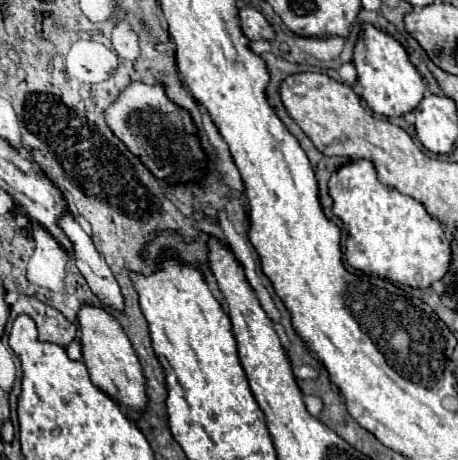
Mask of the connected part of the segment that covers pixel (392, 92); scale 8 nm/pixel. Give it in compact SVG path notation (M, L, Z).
M363 25L363 33L353 49L353 63L357 67L357 81L363 87L361 97L379 115L405 115L407 111L413 111L425 95L425 81L421 79L415 65L409 61L403 45L375 25Z

